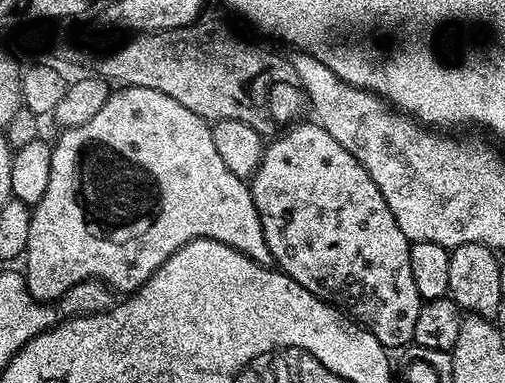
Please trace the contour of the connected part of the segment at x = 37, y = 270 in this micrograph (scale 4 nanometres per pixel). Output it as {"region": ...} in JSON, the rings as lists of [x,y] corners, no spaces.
{"region":[[[123,85],[122,90],[115,89],[110,99],[88,120],[88,124],[80,124],[65,129],[59,136],[58,142],[53,143],[52,152],[52,176],[49,177],[48,192],[44,194],[32,210],[32,232],[28,232],[28,248],[24,255],[24,275],[27,288],[32,297],[39,302],[54,304],[63,298],[68,290],[87,282],[89,278],[96,278],[106,283],[111,291],[126,290],[133,292],[144,285],[154,273],[167,262],[181,247],[194,242],[197,238],[211,238],[217,242],[223,242],[234,246],[250,258],[257,258],[259,262],[266,264],[271,261],[270,249],[264,236],[262,221],[258,215],[258,209],[254,203],[254,197],[250,194],[250,187],[243,179],[238,178],[232,172],[228,172],[228,164],[220,160],[220,152],[216,152],[216,143],[212,140],[212,126],[209,121],[196,112],[188,112],[184,104],[176,104],[172,96],[164,96],[164,92],[156,92],[152,88],[140,88],[139,86]]]}

